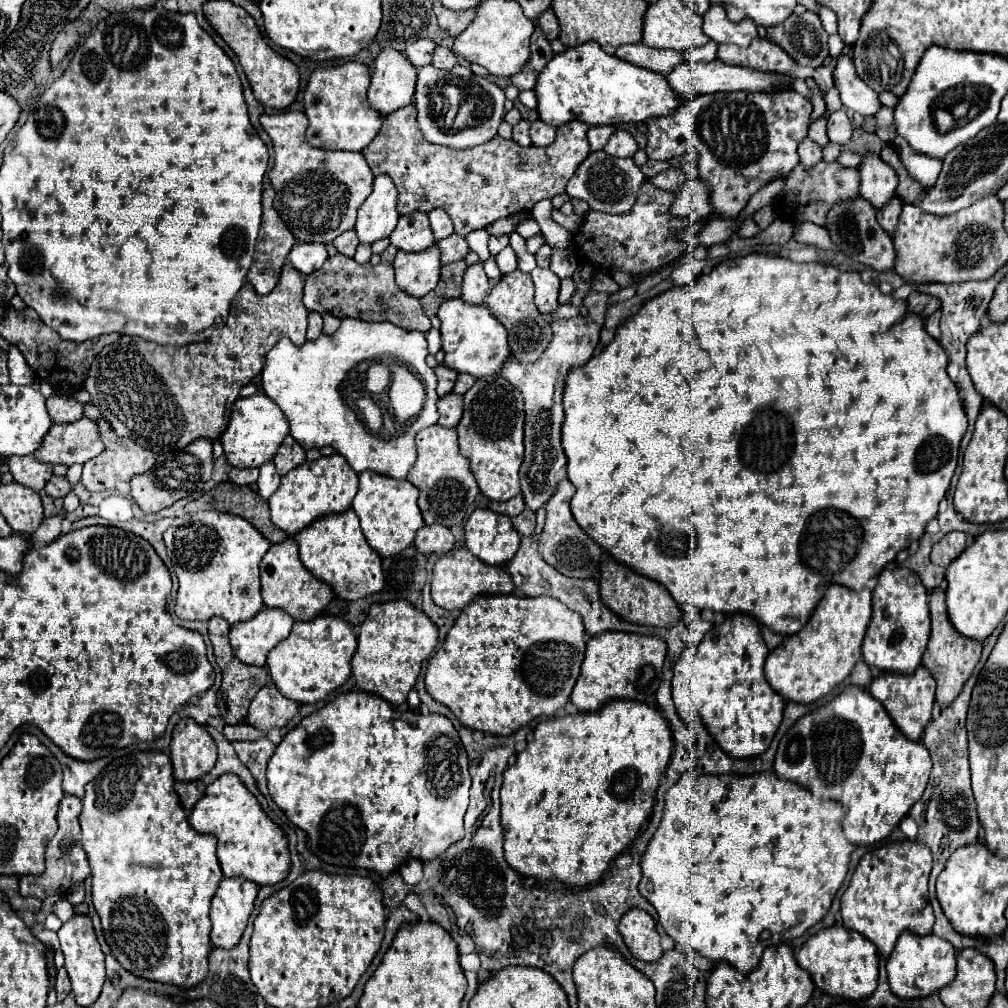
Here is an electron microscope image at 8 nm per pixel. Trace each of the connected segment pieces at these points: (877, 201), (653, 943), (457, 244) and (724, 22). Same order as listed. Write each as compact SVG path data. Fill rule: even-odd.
M866 152L858 166L860 174L860 194L872 202L874 208L884 206L890 198L896 196L896 174L894 170L880 160L878 154Z
M640 908L628 910L620 924L618 930L630 948L632 956L644 960L644 962L656 962L662 956L662 946L660 946L660 934L656 930L654 918Z
M452 234L452 236L444 238L444 240L440 240L438 248L442 252L442 264L462 260L466 256L466 252L468 252L468 244L466 244L464 236L458 236L458 234Z
M712 4L702 18L704 32L716 44L734 44L746 48L750 40L758 36L756 26L752 26L752 22L740 22L740 26L736 26L736 22L728 22L728 12L720 4Z

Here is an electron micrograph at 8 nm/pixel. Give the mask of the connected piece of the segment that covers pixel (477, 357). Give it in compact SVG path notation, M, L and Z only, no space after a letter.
M450 298L440 304L436 314L442 322L440 334L442 334L442 350L446 352L444 362L450 368L472 374L474 378L496 374L500 370L502 362L510 354L508 332L500 322L496 322L496 318L490 314L486 306L468 304L462 298Z

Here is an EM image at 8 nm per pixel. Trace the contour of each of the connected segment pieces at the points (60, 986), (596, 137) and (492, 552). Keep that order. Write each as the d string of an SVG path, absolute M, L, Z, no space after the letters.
M64 968L58 970L58 976L56 976L56 994L58 994L58 1000L64 1000L68 994L70 994L70 978L66 974Z
M594 126L588 130L588 142L592 146L592 150L602 150L608 142L608 138L614 134L616 128L612 126Z
M476 508L464 530L466 548L492 566L504 566L516 554L520 544L520 534L514 530L510 518L488 508Z

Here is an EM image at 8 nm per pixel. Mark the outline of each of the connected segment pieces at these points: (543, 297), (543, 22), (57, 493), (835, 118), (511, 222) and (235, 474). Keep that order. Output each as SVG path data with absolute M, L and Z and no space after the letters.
M536 268L530 272L534 286L536 286L536 306L542 314L552 312L558 306L558 288L560 278L550 268Z
M550 8L544 10L544 14L540 14L540 30L544 30L544 34L546 34L548 40L558 38L558 34L560 34L558 20L556 20L556 16L554 16L554 12Z
M52 476L44 488L44 492L52 498L64 498L70 492L70 484L66 476Z
M842 108L828 116L828 138L834 144L844 146L852 136L852 120L850 114Z
M522 212L522 214L516 214L516 216L508 216L508 218L496 220L494 224L486 226L486 232L488 232L490 236L500 236L500 234L510 234L510 232L514 232L514 228L516 228L516 224L518 224L518 222L522 222L524 218L530 218L530 216L532 216L530 212Z
M232 468L232 472L230 472L230 480L232 480L234 484L248 486L248 484L252 484L252 482L258 480L258 468L248 468L248 470Z

